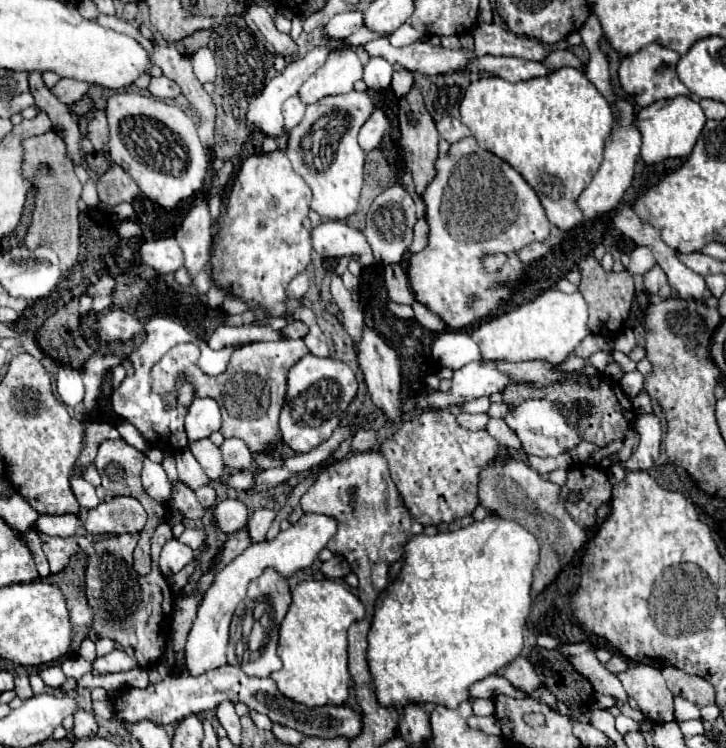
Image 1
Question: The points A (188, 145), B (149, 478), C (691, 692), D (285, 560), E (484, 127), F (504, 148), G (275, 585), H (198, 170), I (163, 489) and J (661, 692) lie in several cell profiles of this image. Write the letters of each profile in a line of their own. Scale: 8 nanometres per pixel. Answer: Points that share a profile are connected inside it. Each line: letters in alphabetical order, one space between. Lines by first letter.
A H
B I
C
D
E F
G
J

